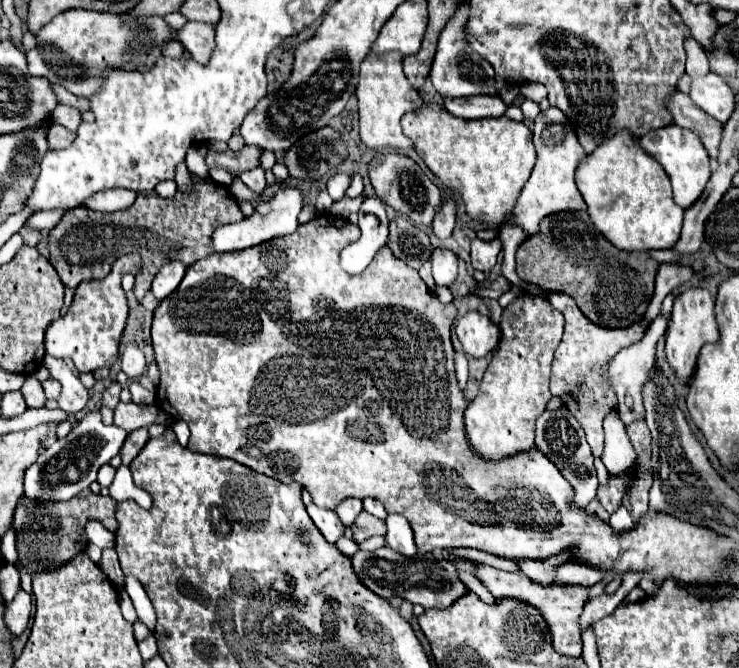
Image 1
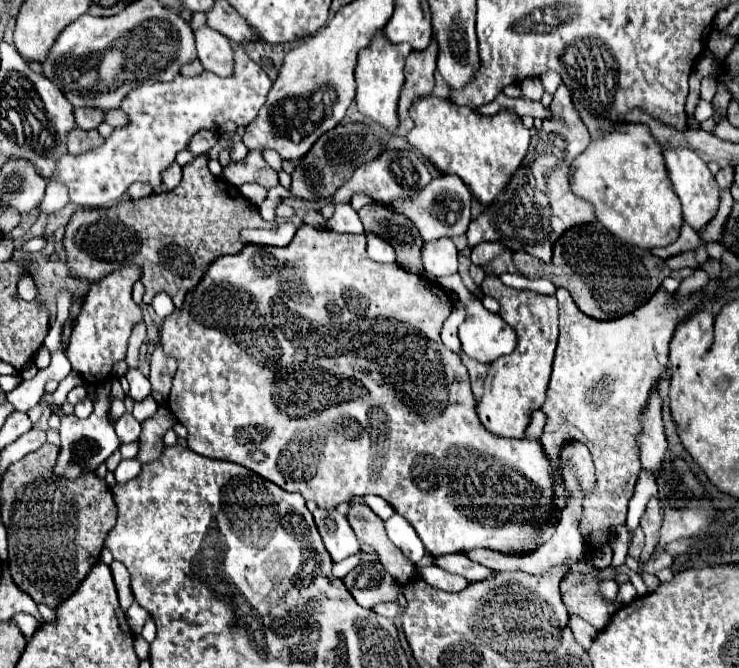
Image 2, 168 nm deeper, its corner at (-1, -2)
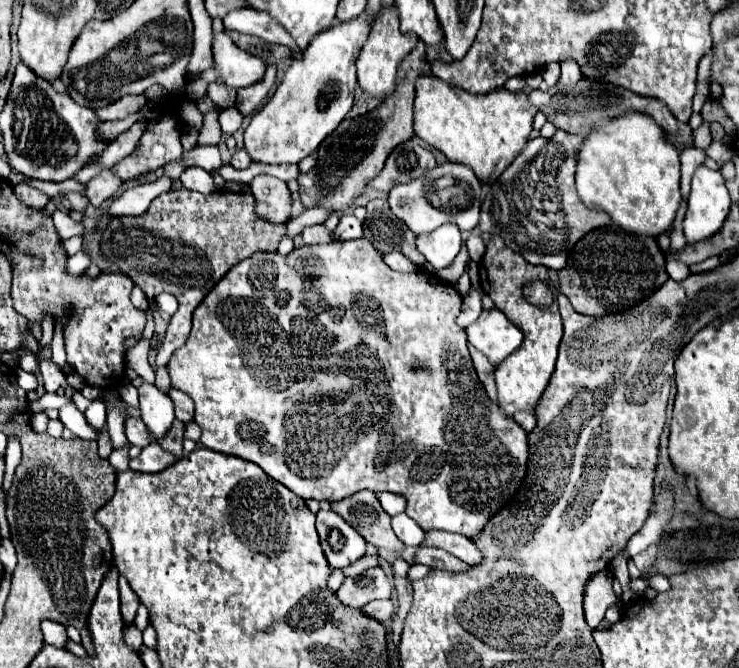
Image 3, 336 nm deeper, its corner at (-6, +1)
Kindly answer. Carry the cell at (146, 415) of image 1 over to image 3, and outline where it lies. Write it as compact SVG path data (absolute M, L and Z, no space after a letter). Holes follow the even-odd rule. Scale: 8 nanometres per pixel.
M136 417L126 419L126 437L128 437L128 441L130 441L132 445L136 445L136 447L140 447L140 449L144 449L144 447L150 443L146 425L144 425L140 419L136 419Z

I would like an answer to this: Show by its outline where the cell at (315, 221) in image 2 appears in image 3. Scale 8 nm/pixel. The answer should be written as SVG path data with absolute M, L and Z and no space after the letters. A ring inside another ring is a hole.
M312 225L312 227L304 229L302 239L306 245L318 245L318 243L330 243L334 237L324 225Z

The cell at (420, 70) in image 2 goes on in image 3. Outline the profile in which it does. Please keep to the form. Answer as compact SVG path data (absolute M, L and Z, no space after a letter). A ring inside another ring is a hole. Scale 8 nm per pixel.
M418 41L416 49L412 49L412 53L408 53L408 57L400 63L392 97L386 97L380 107L362 117L344 119L338 129L322 141L318 147L318 165L298 177L304 207L324 207L330 213L340 213L354 205L354 201L364 193L368 181L382 171L390 151L414 135L414 85L410 83L414 83L420 75L430 75L430 63L422 41Z

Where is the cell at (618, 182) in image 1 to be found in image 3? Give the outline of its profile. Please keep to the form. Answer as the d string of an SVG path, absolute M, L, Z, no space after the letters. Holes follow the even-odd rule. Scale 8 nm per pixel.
M624 113L624 117L612 117L612 121L596 125L596 129L592 129L592 133L582 141L576 167L576 189L588 209L606 211L624 231L658 237L670 229L682 199L678 149L672 149L672 143L664 137L664 129L660 129L646 113Z

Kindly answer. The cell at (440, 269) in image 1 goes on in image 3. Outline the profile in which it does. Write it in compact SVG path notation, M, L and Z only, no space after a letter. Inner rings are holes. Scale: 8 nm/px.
M440 225L440 229L416 237L416 249L434 265L434 269L448 267L458 255L460 245L462 239L456 225Z

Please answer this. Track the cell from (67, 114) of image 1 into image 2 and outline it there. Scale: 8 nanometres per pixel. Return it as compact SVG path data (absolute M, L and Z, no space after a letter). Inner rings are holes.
M75 108L73 116L75 116L75 126L79 126L81 130L97 128L97 124L103 122L103 110L99 108Z

